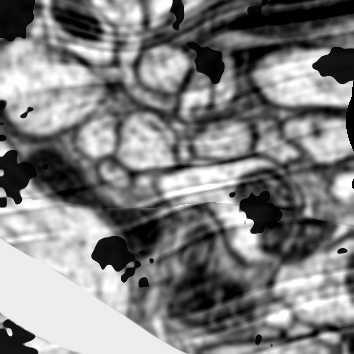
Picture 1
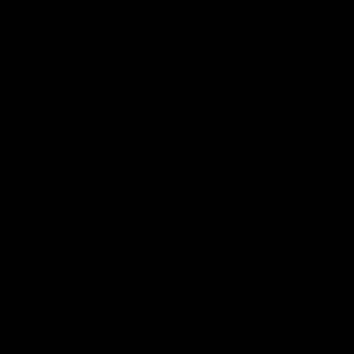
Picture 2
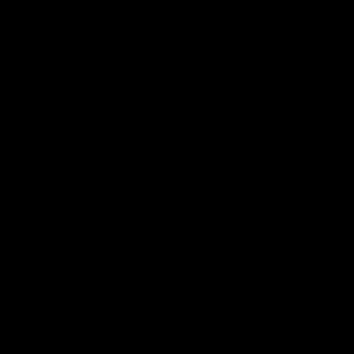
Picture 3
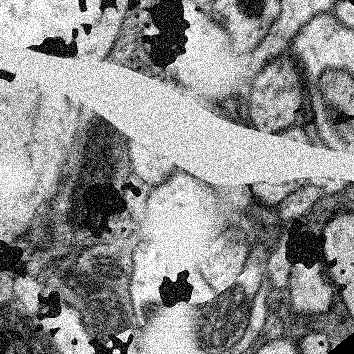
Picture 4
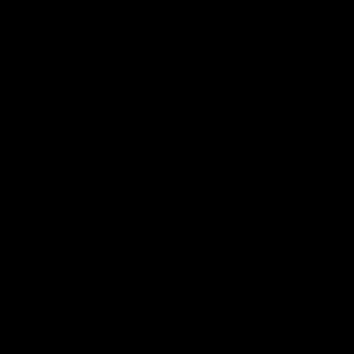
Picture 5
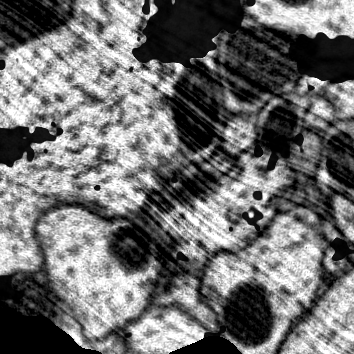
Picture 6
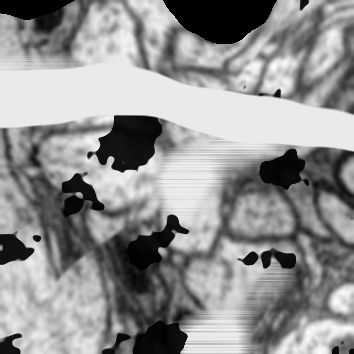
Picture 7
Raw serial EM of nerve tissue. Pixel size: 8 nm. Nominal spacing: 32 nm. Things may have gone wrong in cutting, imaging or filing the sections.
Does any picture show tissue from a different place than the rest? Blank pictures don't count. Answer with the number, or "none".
6

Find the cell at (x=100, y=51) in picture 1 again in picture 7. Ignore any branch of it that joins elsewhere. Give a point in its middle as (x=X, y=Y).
(x=104, y=32)

